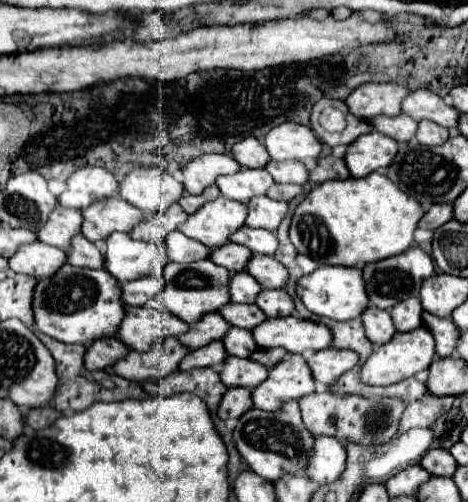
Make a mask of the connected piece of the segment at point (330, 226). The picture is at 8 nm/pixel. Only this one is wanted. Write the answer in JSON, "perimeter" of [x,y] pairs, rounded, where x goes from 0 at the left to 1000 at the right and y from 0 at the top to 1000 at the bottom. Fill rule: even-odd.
{"perimeter":[[[795,343],[782,355],[697,359],[688,367],[675,367],[628,418],[624,442],[620,442],[620,482],[641,506],[684,526],[778,530],[782,522],[855,506],[876,486],[885,486],[880,466],[902,426],[906,426],[902,410],[876,398],[876,390],[868,390],[863,382],[850,382],[850,375],[842,375],[842,363],[833,363],[816,343]]]}

